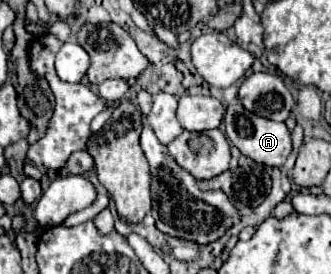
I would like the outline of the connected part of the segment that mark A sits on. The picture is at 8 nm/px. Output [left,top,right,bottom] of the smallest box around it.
[224,104,292,168]

